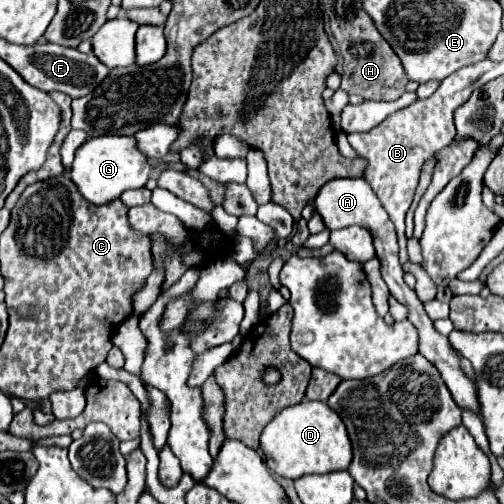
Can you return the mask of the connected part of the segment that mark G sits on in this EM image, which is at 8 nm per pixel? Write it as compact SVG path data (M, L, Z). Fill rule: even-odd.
M98 136L86 140L74 156L70 168L70 180L76 184L78 192L90 204L102 206L116 200L122 192L132 188L142 188L150 178L152 166L146 156L136 152L136 140L132 136Z

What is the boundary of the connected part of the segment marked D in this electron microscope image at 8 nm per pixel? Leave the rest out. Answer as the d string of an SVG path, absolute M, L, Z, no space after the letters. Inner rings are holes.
M302 400L296 406L288 406L272 418L260 436L260 446L266 456L266 464L272 472L284 478L300 478L306 474L326 474L334 470L346 470L352 462L352 444L346 434L344 422L326 402Z

